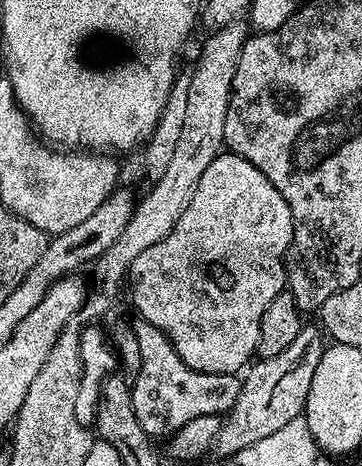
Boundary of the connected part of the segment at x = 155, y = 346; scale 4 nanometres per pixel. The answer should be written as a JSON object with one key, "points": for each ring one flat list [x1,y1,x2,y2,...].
{"points":[[136,316,131,319,131,324,134,328,134,336,138,336,138,348,142,352,142,368,131,383,134,416,138,416,138,424,142,424,142,428,148,435,164,434,163,436,171,436,175,434,178,428,182,428,182,424,194,420,194,416,223,415,231,410,232,405,238,400,238,392,240,391,241,379,236,374,207,374,206,372,191,370,180,359,178,352,163,332,154,328,154,324,150,324,150,320]]}

